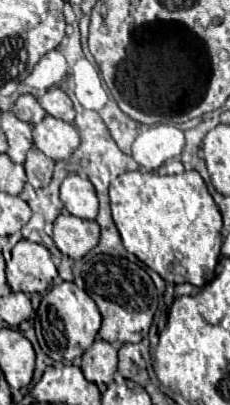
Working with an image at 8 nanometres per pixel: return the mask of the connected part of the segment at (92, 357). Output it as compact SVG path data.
M97 337L93 345L83 353L81 371L87 381L99 387L107 387L109 383L113 383L113 375L117 371L117 349Z

